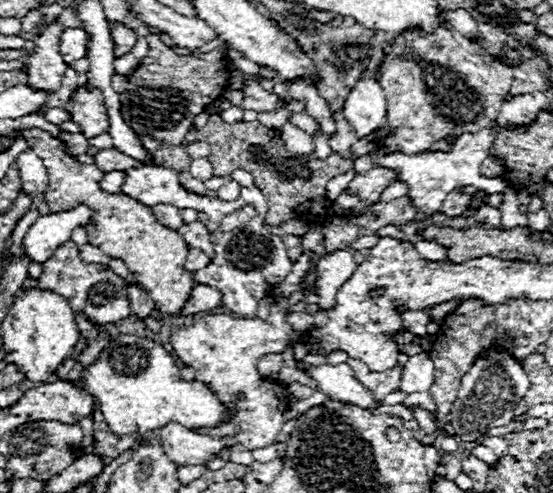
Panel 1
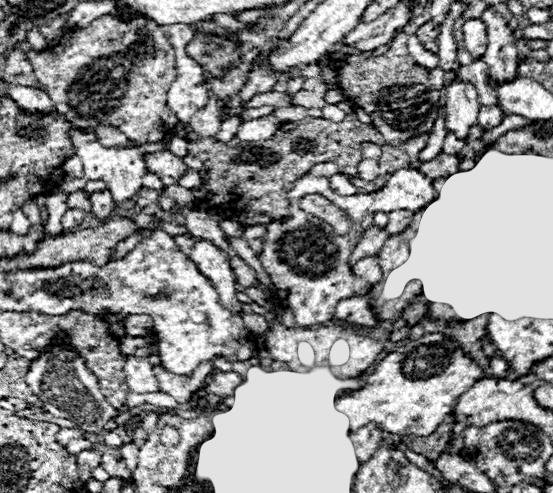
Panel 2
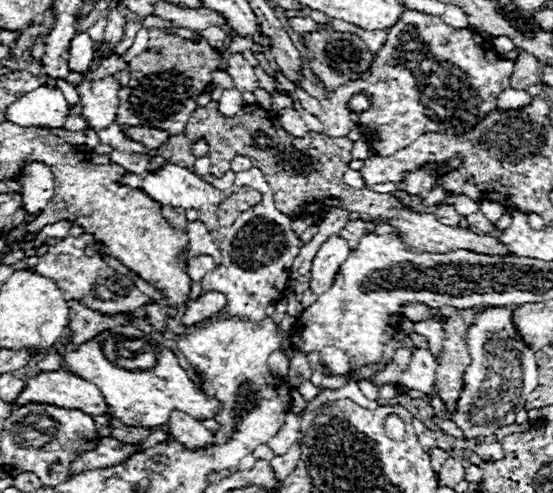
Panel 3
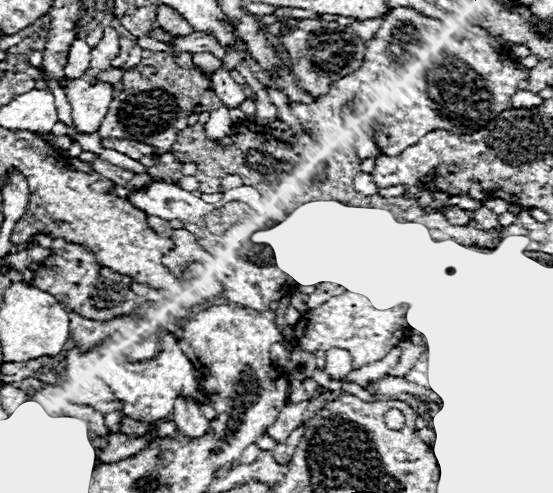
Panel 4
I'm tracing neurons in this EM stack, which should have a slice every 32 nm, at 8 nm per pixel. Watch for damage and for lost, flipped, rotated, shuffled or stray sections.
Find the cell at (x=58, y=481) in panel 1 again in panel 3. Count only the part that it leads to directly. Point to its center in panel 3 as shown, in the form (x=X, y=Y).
(x=109, y=453)

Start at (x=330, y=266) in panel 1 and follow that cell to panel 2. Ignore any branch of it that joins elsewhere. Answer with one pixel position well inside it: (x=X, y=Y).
(x=210, y=261)

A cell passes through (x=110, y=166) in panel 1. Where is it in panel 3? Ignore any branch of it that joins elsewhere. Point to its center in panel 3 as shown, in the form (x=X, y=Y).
(x=136, y=163)

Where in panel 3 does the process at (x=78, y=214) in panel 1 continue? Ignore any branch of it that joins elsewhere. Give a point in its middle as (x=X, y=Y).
(x=60, y=230)

